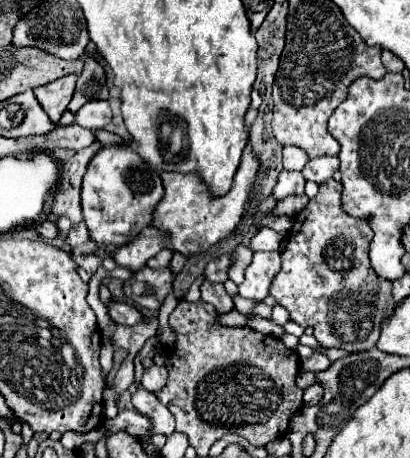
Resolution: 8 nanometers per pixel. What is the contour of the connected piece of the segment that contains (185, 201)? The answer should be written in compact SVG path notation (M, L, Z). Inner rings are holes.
M248 141L244 153L242 153L242 161L240 167L234 175L232 187L226 195L212 195L210 187L204 183L200 173L170 173L170 171L162 171L160 177L164 181L164 199L160 201L158 209L156 209L156 217L154 217L154 227L158 229L166 229L166 233L170 235L172 243L170 249L172 251L180 251L182 255L190 257L190 255L198 255L206 249L210 249L214 243L218 243L220 239L228 237L236 225L240 223L246 203L250 201L252 189L256 187L256 181L260 177L262 165L260 165L260 155L252 149L252 143Z

